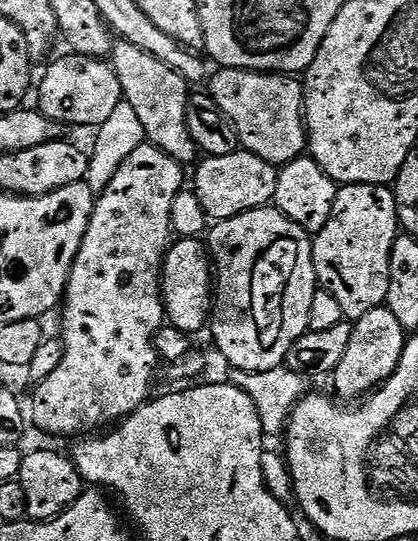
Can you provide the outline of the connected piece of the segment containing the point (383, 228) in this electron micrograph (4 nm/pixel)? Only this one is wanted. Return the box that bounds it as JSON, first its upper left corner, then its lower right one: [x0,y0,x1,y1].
[313,183,400,321]

